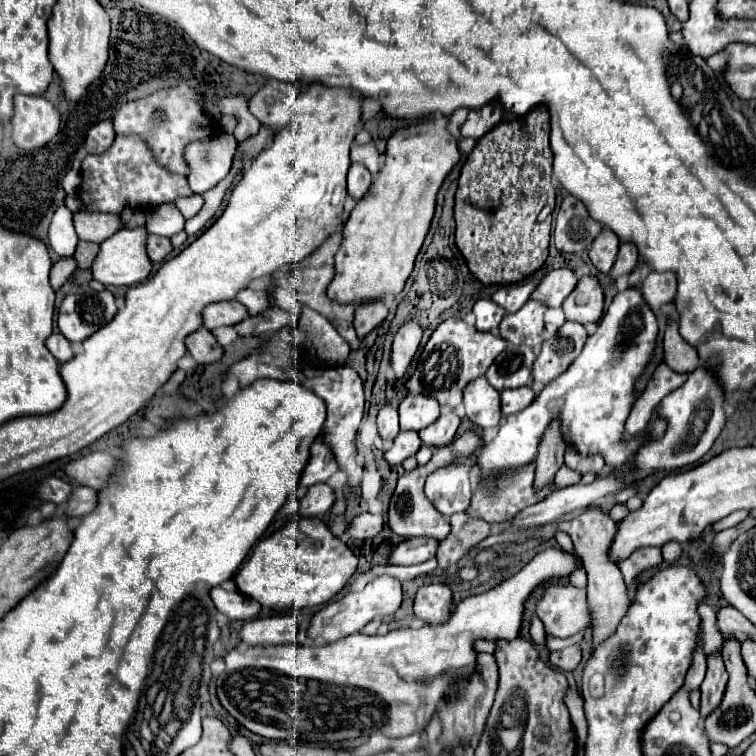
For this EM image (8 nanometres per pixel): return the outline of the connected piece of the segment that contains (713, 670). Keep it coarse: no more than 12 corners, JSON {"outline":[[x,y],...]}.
{"outline":[[721,655],[707,659],[701,683],[701,717],[713,713],[725,693]]}

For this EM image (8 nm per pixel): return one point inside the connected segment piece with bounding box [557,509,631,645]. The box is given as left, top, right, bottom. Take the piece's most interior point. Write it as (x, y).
(592, 532)

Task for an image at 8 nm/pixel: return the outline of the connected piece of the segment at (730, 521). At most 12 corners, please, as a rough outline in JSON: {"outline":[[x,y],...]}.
{"outline":[[738,510],[714,523],[715,532],[734,527],[749,516],[746,510]]}

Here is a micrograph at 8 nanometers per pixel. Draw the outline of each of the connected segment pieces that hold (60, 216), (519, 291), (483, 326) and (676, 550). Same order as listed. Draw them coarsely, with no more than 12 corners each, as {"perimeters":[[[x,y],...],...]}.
{"perimeters":[[[63,205],[49,227],[49,247],[73,257],[77,235],[73,213]],[[535,279],[505,285],[493,295],[507,313],[525,305]],[[491,299],[473,307],[479,331],[497,331],[505,311]],[[669,541],[663,545],[665,561],[677,561],[681,545]]]}

